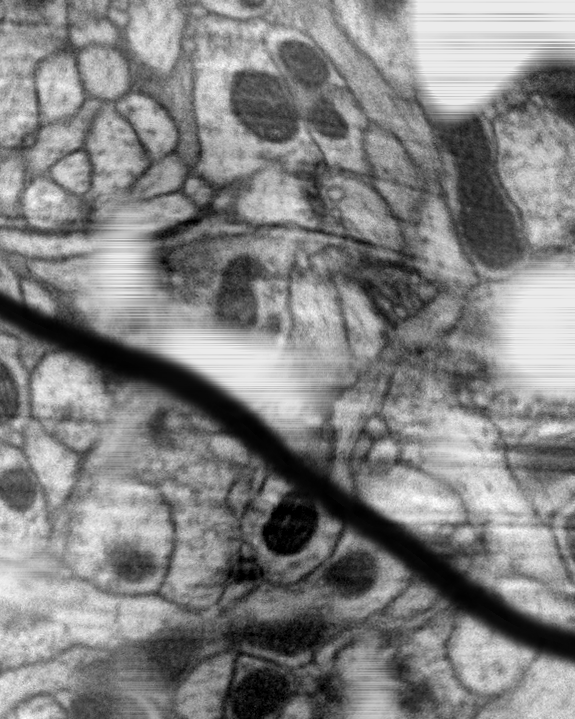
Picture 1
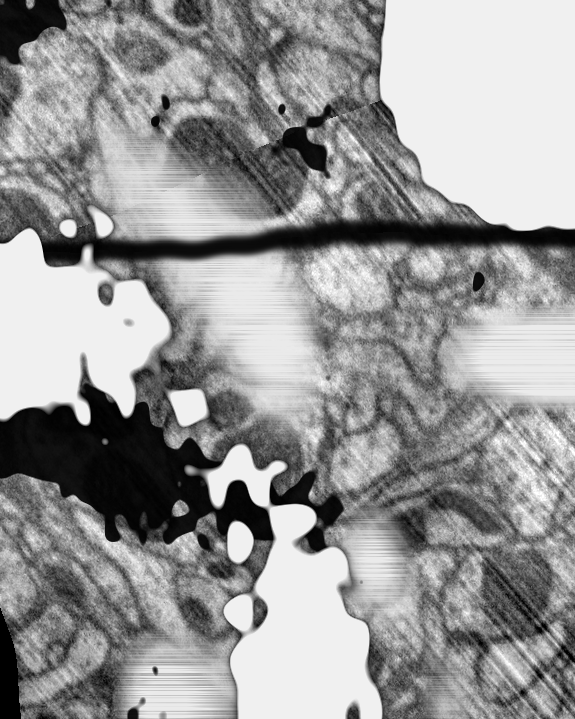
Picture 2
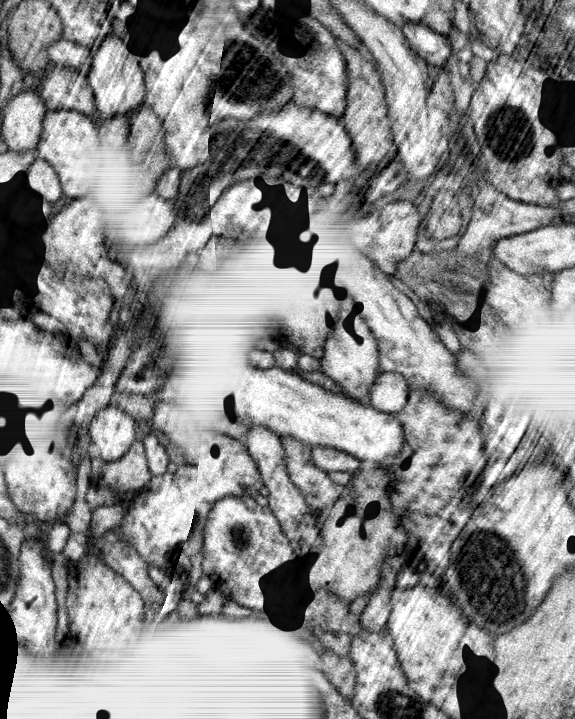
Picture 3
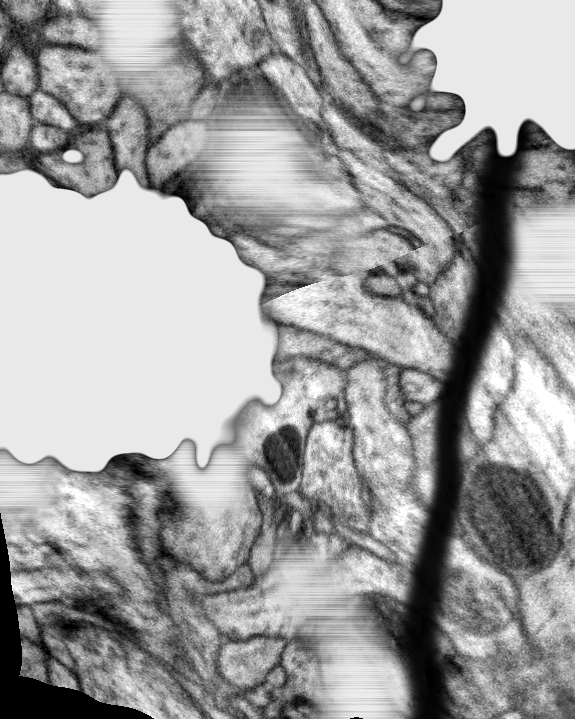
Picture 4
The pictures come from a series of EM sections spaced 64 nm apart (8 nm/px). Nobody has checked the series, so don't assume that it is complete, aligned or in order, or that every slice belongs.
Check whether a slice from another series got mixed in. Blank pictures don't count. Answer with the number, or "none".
2

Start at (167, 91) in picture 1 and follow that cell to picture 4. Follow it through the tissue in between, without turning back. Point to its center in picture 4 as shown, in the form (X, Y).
(170, 89)

